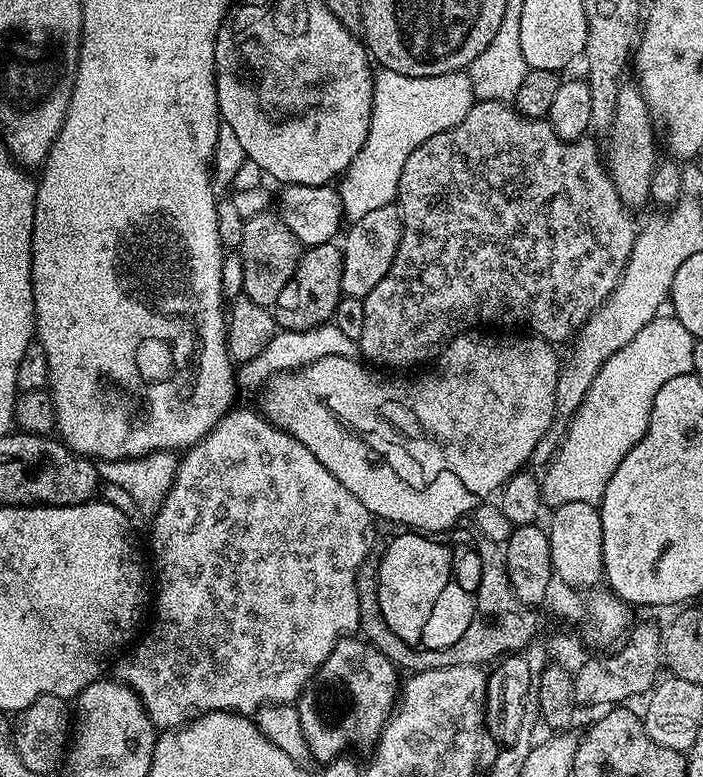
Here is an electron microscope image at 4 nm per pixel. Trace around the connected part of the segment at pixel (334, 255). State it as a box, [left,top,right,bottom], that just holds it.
[274,243,344,332]

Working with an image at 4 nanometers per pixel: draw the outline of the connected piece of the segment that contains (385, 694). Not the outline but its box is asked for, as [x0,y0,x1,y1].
[294,635,402,760]

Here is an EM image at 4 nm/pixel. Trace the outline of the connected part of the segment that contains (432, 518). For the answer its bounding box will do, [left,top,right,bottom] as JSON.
[258,330,562,534]

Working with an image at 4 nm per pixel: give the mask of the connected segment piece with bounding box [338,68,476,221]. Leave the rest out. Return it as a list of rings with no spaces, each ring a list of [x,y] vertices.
[[[380,68],[372,81],[372,117],[368,137],[354,162],[350,162],[338,180],[343,215],[353,221],[362,218],[362,214],[370,214],[370,210],[378,210],[378,206],[393,203],[406,158],[410,158],[422,142],[434,138],[434,134],[442,134],[458,126],[458,122],[470,114],[475,100],[467,71],[407,76]]]

